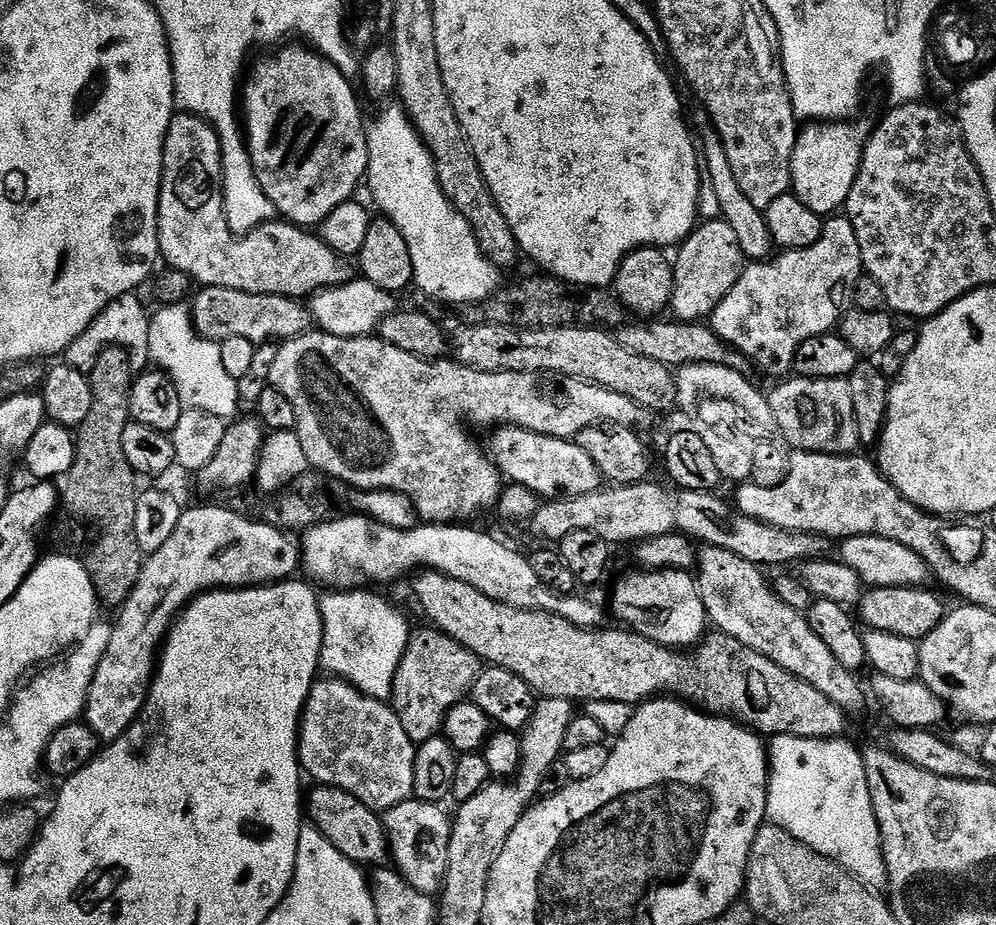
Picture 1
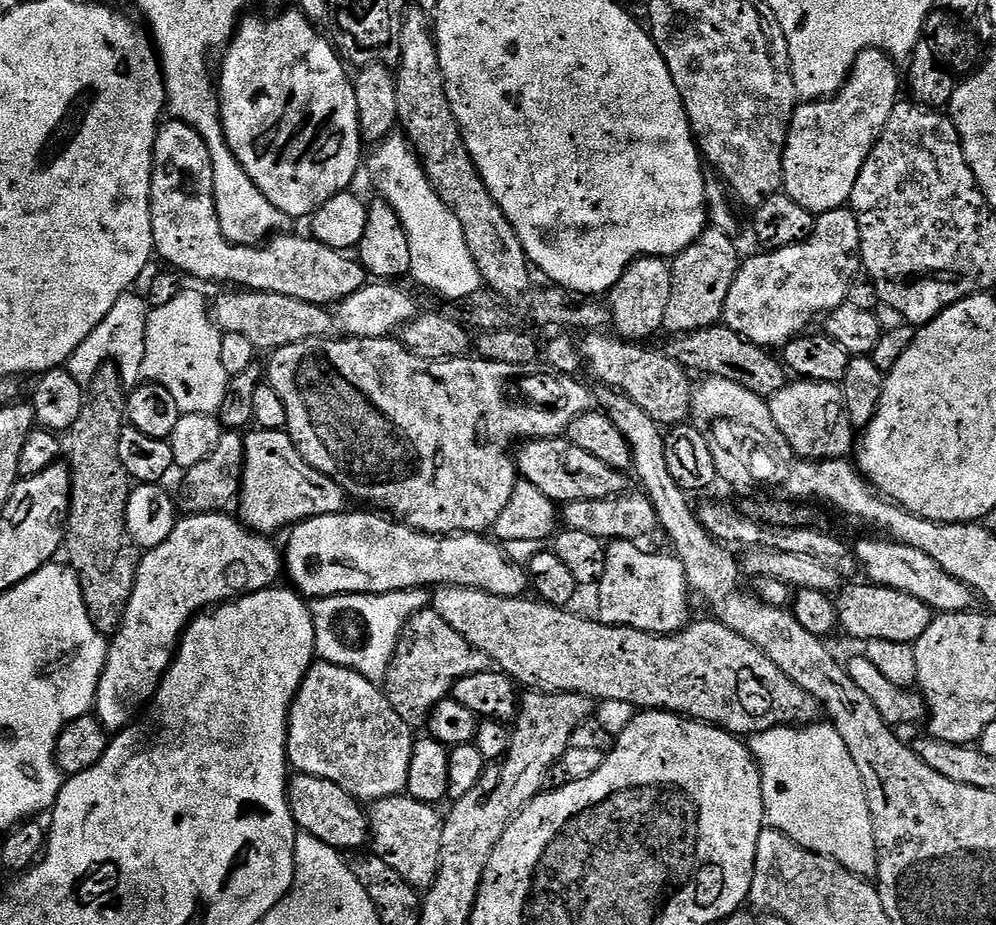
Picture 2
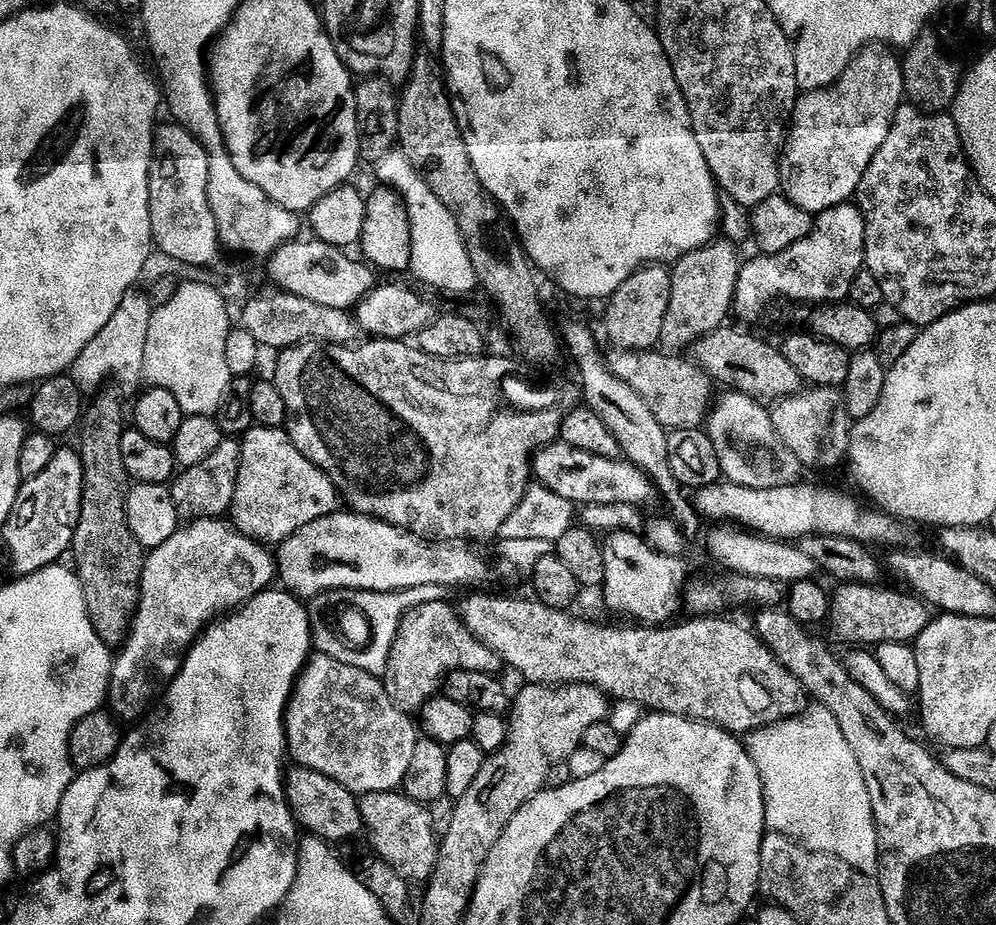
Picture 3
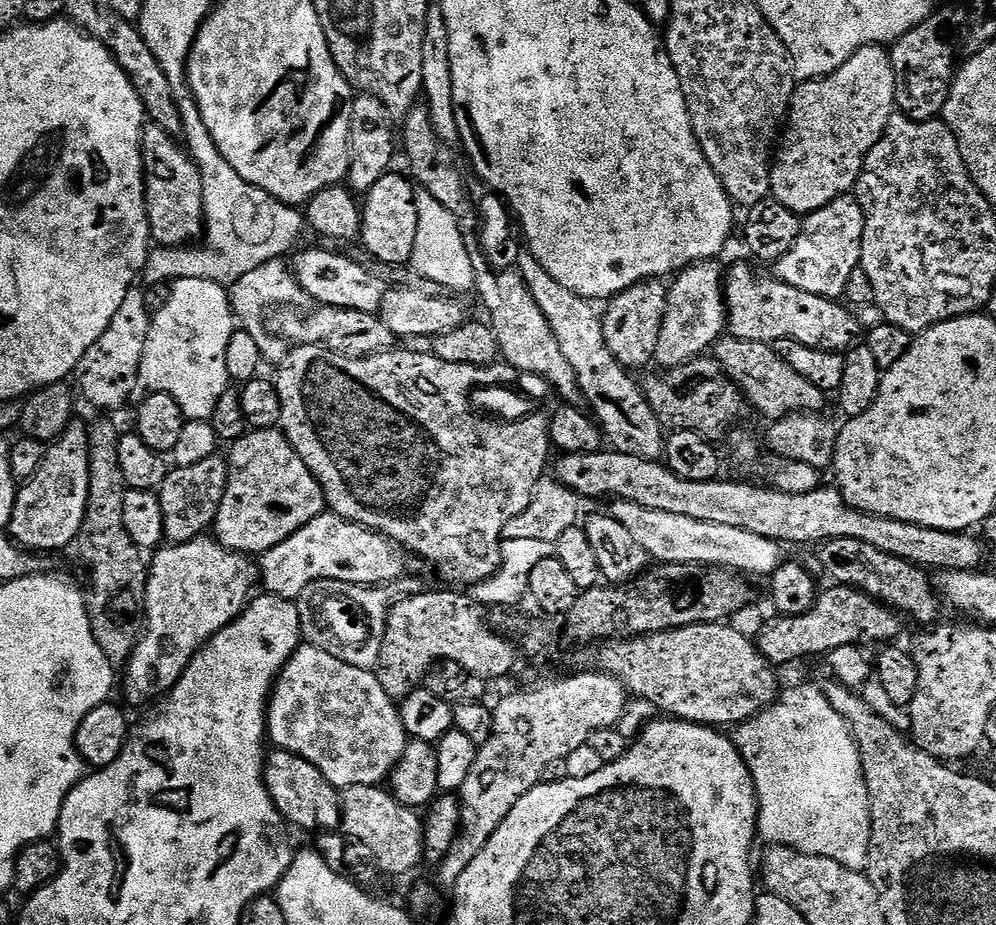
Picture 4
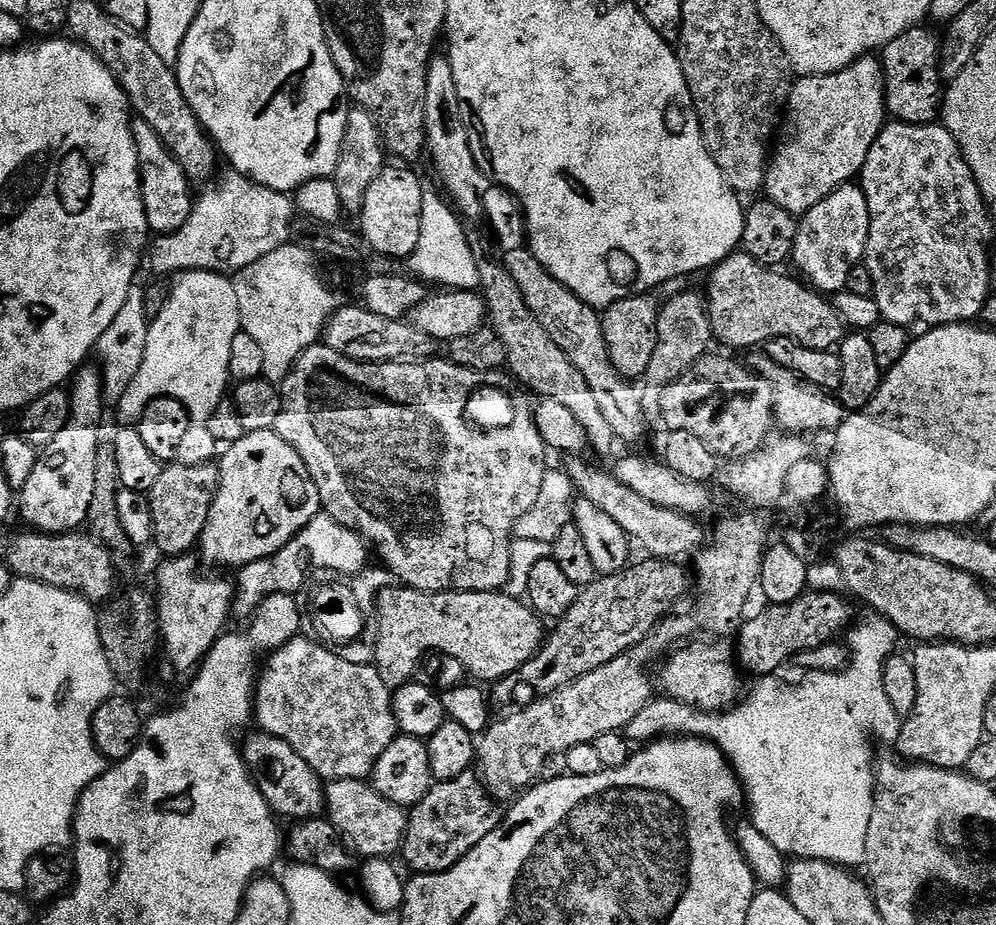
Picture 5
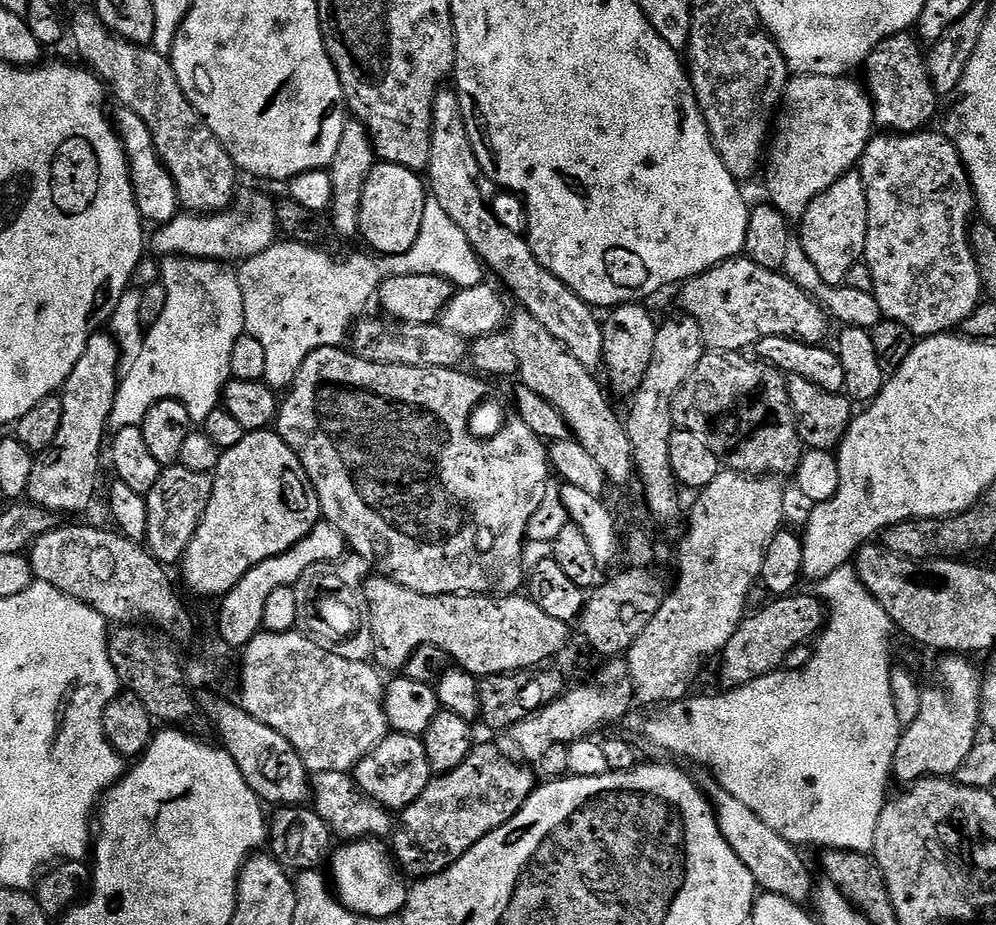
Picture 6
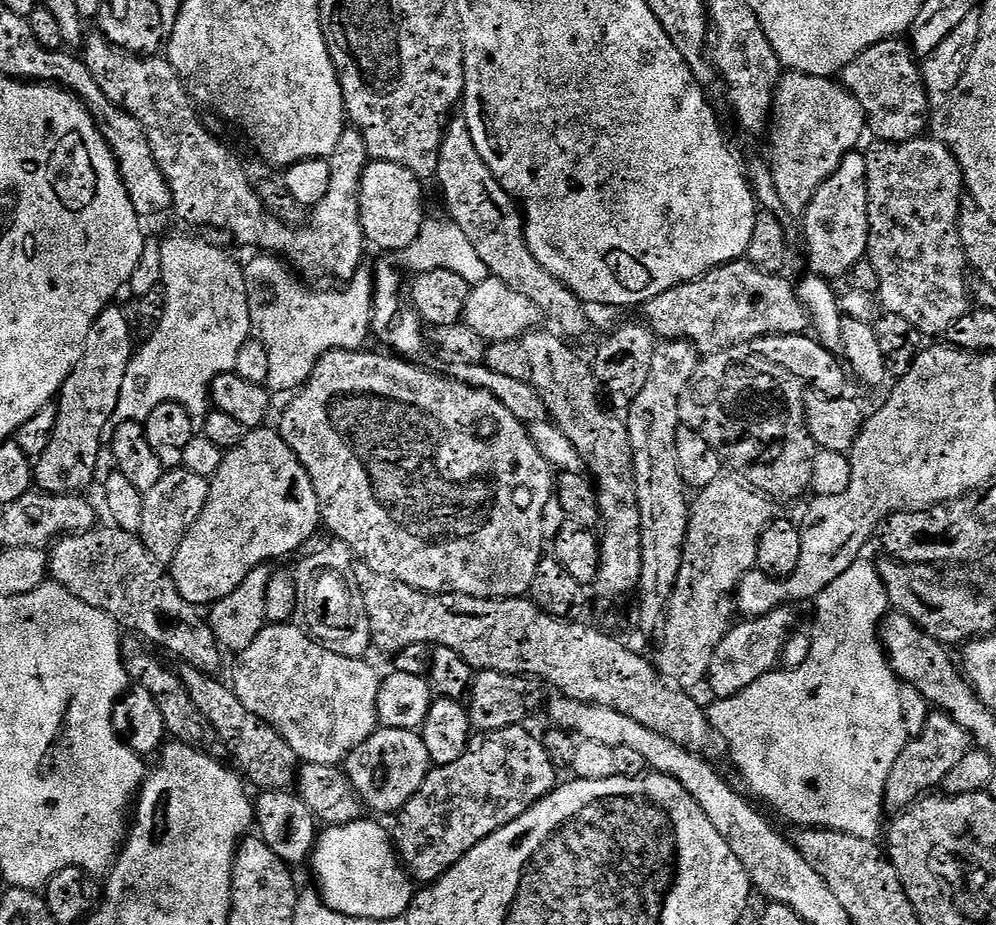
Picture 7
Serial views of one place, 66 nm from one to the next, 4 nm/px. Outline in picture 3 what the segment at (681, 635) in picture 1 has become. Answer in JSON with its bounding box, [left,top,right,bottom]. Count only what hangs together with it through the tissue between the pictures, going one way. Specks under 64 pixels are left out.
[602,532,685,626]

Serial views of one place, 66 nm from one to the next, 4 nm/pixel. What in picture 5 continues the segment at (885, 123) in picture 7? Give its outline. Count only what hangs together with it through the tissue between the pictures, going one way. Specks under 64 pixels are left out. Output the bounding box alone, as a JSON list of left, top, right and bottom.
[882,26,945,124]

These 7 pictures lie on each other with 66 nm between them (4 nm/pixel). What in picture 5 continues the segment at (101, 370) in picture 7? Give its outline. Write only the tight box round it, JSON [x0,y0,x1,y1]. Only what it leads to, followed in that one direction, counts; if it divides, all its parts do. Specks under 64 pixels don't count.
[18,367,106,534]

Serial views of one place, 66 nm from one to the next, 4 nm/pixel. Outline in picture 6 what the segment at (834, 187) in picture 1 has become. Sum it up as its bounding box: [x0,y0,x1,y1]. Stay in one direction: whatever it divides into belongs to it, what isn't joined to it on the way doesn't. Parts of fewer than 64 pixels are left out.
[766,75,876,214]

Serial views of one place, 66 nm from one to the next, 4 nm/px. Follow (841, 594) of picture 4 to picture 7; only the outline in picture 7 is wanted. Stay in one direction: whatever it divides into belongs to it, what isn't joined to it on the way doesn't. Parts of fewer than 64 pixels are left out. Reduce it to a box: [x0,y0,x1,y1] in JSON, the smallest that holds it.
[706,606,797,700]

